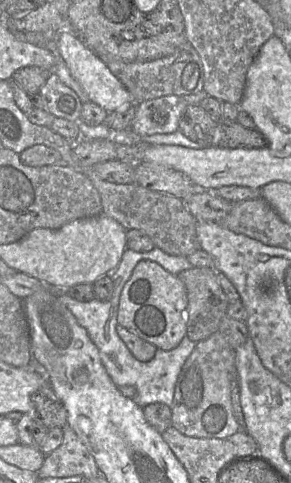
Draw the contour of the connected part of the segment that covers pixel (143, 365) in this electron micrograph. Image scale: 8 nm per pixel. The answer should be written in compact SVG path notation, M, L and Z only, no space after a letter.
M156 246L147 252L137 252L127 247L118 266L108 274L114 283L114 291L110 300L101 300L95 297L90 301L79 301L66 292L61 293L59 300L76 317L78 323L86 329L91 340L99 350L101 361L108 375L117 387L134 386L137 393L132 400L141 408L152 403L162 403L171 407L178 376L184 363L194 350L196 342L186 335L174 349L163 350L158 348L155 356L150 361L142 362L133 356L125 343L120 339L116 330L119 325L117 315L122 289L131 277L138 262L145 259L157 262L174 275L178 275L180 272L193 267L186 257L168 254Z

